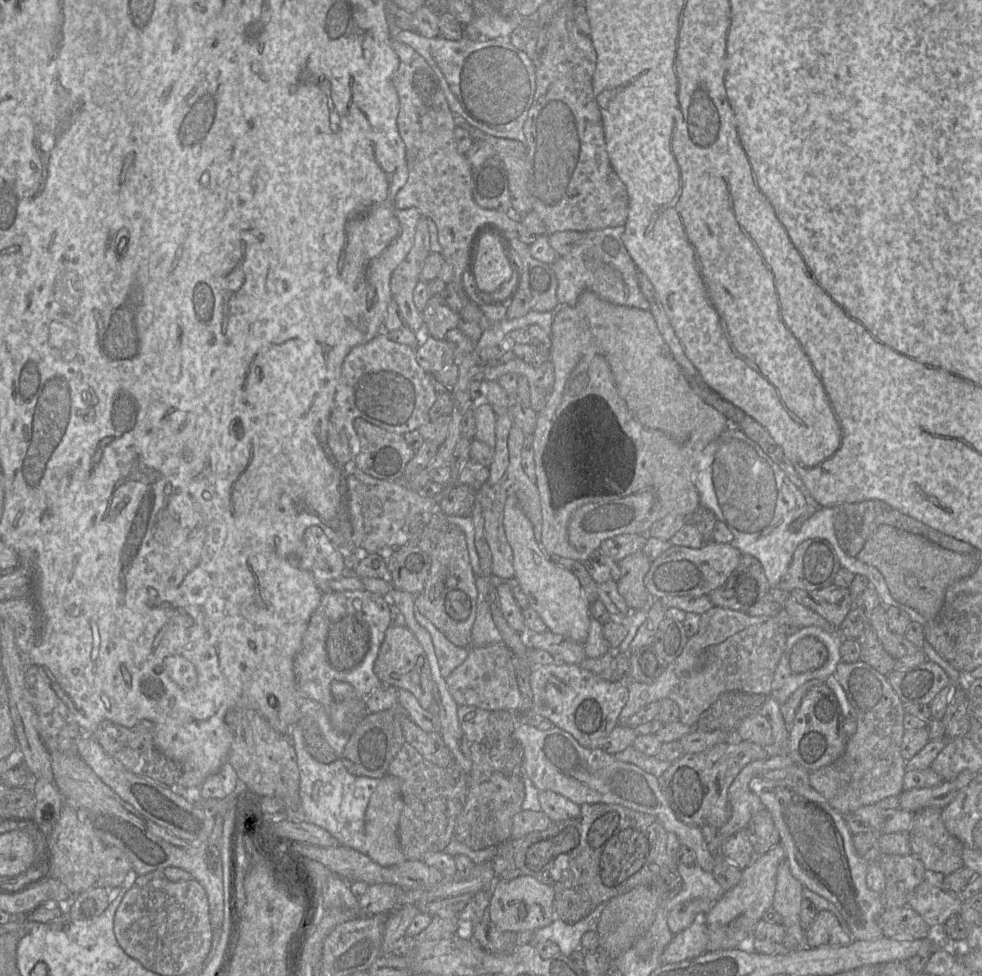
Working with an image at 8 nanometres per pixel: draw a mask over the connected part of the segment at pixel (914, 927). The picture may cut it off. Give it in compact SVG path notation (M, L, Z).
M909 906L884 910L878 920L883 937L897 941L915 941L930 938L934 931Z

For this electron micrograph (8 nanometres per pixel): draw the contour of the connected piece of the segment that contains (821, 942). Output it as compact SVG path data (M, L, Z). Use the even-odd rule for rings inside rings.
M826 910L819 911L817 918L805 932L805 944L808 948L845 947L853 941L851 933L845 932L837 917Z

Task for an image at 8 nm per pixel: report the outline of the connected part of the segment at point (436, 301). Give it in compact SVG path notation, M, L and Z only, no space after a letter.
M441 295L430 296L421 312L428 333L434 339L445 339L446 333L458 327L460 315L452 311Z

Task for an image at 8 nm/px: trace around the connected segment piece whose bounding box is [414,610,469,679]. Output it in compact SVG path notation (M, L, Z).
M415 610L416 621L429 633L435 650L441 675L446 679L451 672L461 665L468 655L469 648L452 644L425 616Z

